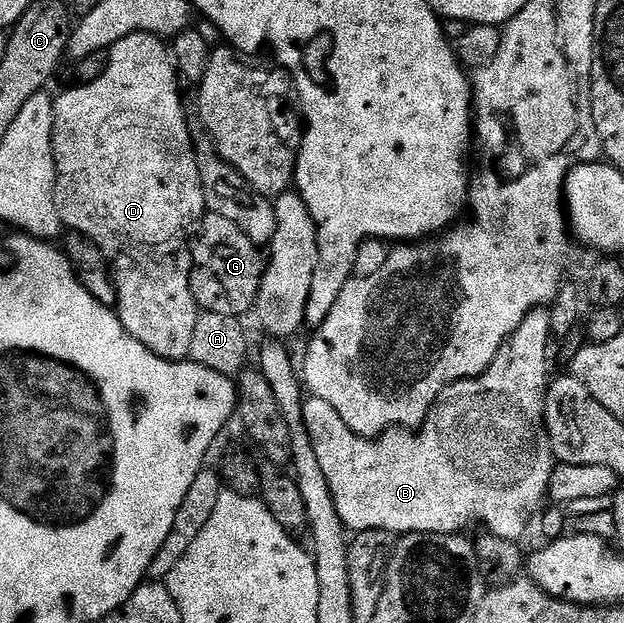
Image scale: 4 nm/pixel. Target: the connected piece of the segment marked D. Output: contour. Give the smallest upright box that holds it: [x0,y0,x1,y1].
[53,31,207,361]

